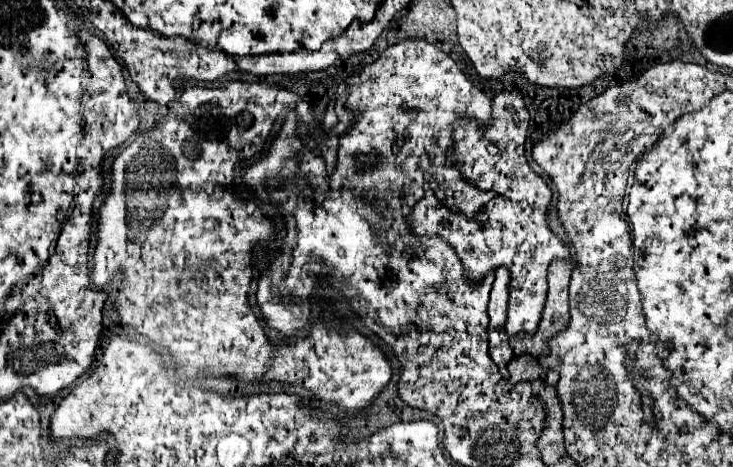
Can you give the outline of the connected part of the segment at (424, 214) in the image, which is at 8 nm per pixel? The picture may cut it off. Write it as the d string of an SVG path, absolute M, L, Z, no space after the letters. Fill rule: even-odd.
M511 85L507 89L493 91L491 101L493 121L489 127L483 129L477 119L459 119L453 123L453 147L447 155L447 165L457 165L461 177L473 187L495 191L497 195L473 219L467 219L463 213L455 213L445 207L435 197L429 183L425 183L425 195L411 207L407 223L411 233L417 237L427 235L447 241L459 255L463 275L469 283L479 285L487 273L507 267L511 275L509 311L505 321L507 335L515 337L523 331L533 335L545 307L547 267L555 259L565 259L569 263L571 257L567 245L547 225L553 191L535 171L531 171L525 159L525 141L531 117L525 109L523 95L519 93L517 85ZM509 183L515 183L515 187L511 187L513 191L509 187L505 191L505 185ZM507 199L511 203L507 203Z

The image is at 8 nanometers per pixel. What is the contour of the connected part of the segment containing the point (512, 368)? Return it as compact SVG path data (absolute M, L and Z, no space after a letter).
M521 355L515 357L509 363L509 373L511 373L511 383L519 383L519 381L545 381L547 385L557 385L559 375L555 371L543 371L535 359L531 359L531 355Z

